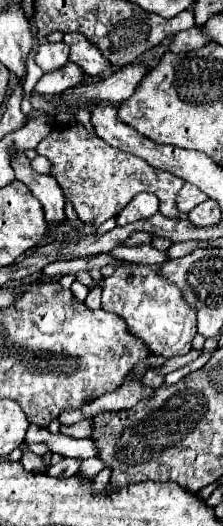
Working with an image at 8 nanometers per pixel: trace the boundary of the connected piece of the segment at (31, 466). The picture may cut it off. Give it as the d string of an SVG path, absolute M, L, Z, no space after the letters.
M23 442L21 450L23 450L21 464L23 464L25 470L29 470L29 472L31 472L31 470L43 470L43 462L41 462L41 458L35 456L35 454L29 450L29 444L27 444L27 442Z

